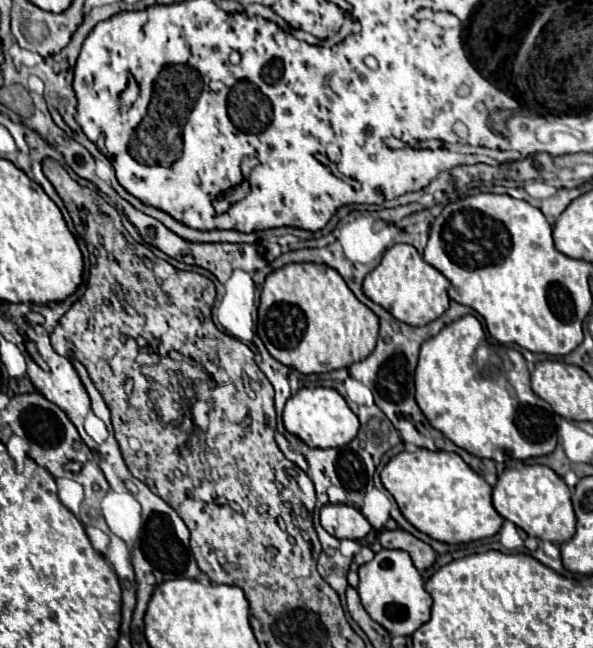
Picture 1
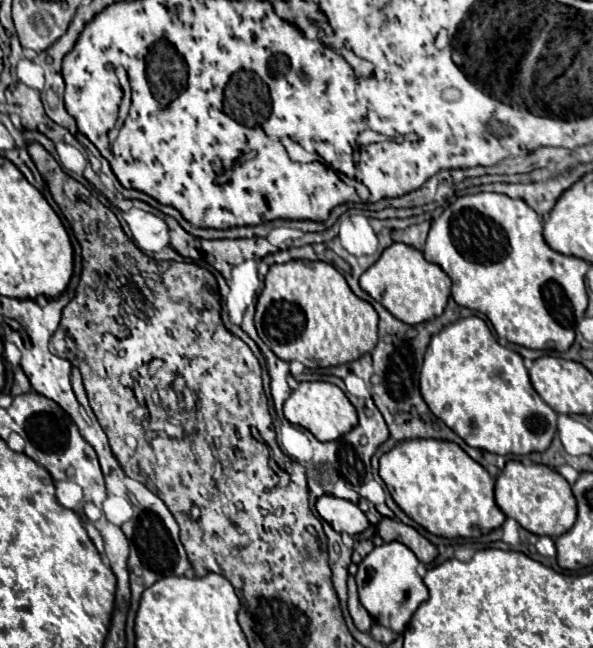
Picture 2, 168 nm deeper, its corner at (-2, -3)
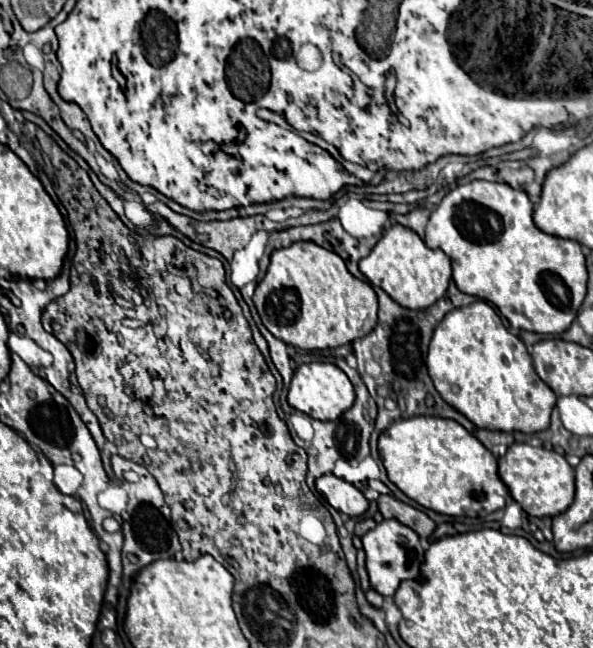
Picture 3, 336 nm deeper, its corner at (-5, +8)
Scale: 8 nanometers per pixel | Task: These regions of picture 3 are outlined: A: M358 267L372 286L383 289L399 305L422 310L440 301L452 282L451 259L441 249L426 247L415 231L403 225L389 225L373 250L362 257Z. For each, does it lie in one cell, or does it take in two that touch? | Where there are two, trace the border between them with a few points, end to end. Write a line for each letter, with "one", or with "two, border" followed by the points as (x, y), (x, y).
A: one

